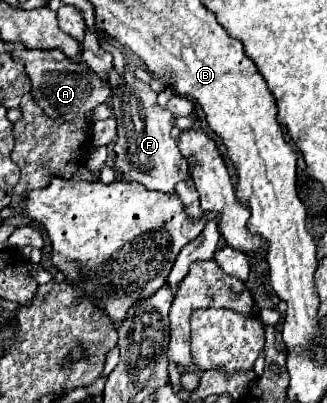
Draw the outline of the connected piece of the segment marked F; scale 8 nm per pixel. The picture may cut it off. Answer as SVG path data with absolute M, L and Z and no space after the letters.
M111 70L109 86L111 86L111 108L113 108L113 116L117 120L117 144L113 144L115 146L113 148L115 172L125 182L139 182L147 190L163 190L165 194L175 194L175 184L179 180L185 180L185 176L191 176L191 172L195 168L195 160L191 156L181 158L177 140L171 138L171 130L175 128L173 114L169 110L161 108L157 104L157 92L153 92L149 88L149 84L143 84L141 80L137 80L135 74L129 70L123 76L119 76L115 70Z

